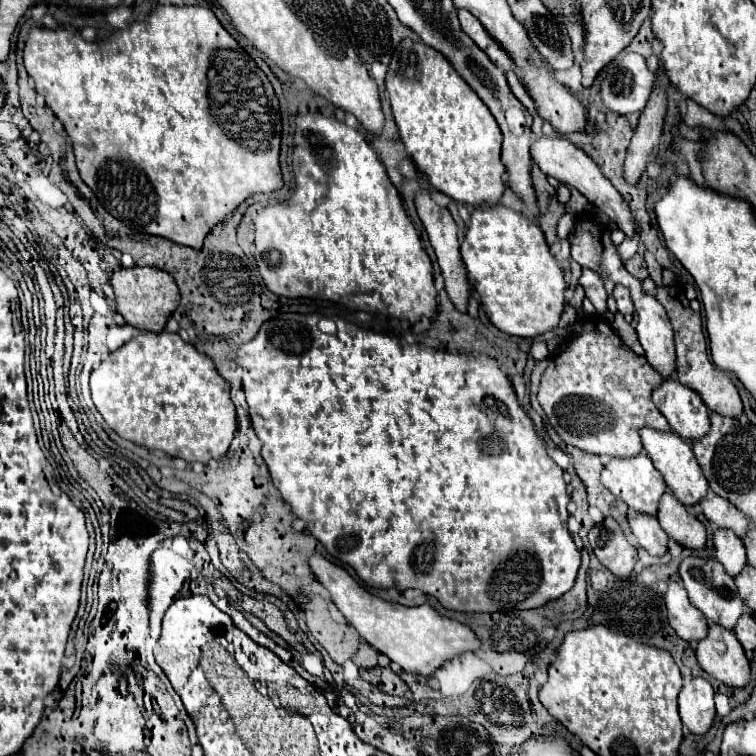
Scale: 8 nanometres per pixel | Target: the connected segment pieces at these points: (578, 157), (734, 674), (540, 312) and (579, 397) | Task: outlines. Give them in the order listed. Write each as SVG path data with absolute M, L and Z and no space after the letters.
M538 138L532 148L530 148L530 156L532 160L542 168L542 172L546 176L554 176L558 178L560 182L576 188L578 192L582 192L594 206L598 206L602 212L606 212L616 224L620 230L624 230L626 236L632 236L636 232L636 224L634 224L634 218L630 214L630 208L628 204L624 202L624 198L620 196L620 192L610 184L610 180L606 180L600 172L600 168L596 166L596 162L578 146L574 146L570 140L566 138Z
M720 624L708 628L708 636L696 644L700 666L726 686L746 686L750 680L750 662L736 634Z
M496 204L492 208L476 208L470 214L468 232L464 236L460 252L462 252L462 260L468 268L468 280L474 286L474 290L480 294L480 302L482 302L490 322L500 332L510 334L510 336L534 338L534 336L544 334L546 330L554 330L558 326L560 314L564 310L566 282L564 282L562 268L556 264L554 256L550 254L544 232L540 230L540 226L534 220L530 220L526 214L506 208L502 204Z
M592 316L588 320L582 320L582 328L574 338L568 342L566 350L556 356L548 358L550 364L542 374L540 390L538 390L538 402L548 418L548 422L554 426L558 436L590 454L598 456L636 456L642 452L642 442L638 436L638 428L652 426L658 430L668 430L668 422L662 416L662 412L652 402L652 390L656 384L662 382L662 374L656 372L650 362L644 356L634 354L612 330L610 324L606 324L600 316Z

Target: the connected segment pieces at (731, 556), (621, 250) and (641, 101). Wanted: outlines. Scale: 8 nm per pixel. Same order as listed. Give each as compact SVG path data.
M718 528L712 542L716 548L716 560L722 562L730 576L736 576L746 566L746 550L742 540L732 530Z
M635 234L632 238L626 237L625 240L617 246L618 254L622 263L634 256L638 251L639 235Z
M624 54L620 60L614 60L604 68L600 100L616 114L640 112L652 90L652 80L654 72L646 68L640 54Z

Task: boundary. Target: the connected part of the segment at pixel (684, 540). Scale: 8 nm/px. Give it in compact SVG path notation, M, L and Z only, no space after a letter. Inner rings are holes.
M666 490L658 504L656 514L664 532L686 548L704 548L706 544L706 528L704 524L688 512L688 508L670 492Z

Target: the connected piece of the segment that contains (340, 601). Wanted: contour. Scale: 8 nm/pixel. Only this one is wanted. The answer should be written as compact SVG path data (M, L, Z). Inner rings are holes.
M312 554L308 558L310 570L314 572L316 580L330 592L332 602L336 608L344 614L348 624L378 652L386 654L394 664L398 664L402 670L420 672L424 676L430 676L434 670L440 668L442 662L450 660L456 654L476 650L480 644L476 640L476 634L446 616L440 616L430 604L422 606L402 606L396 602L382 600L380 596L370 594L366 588L362 588L342 566L326 560L322 554Z

